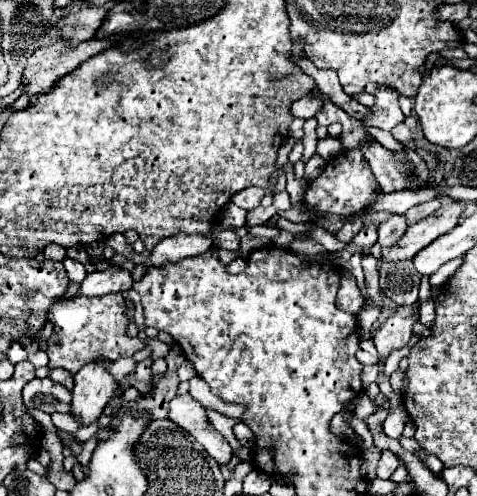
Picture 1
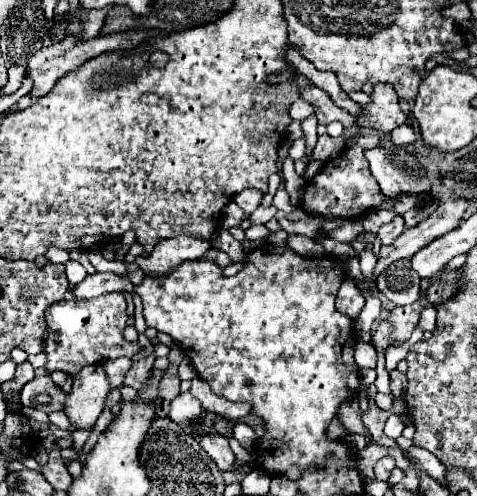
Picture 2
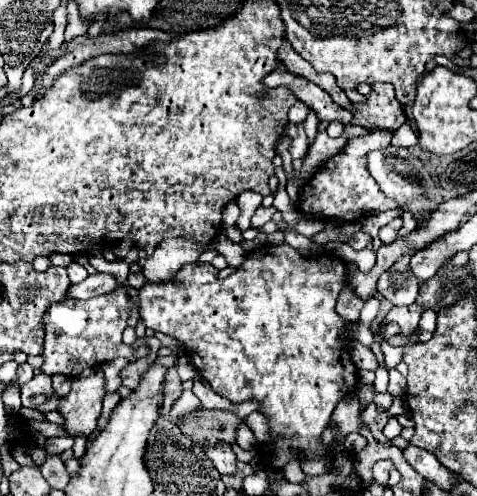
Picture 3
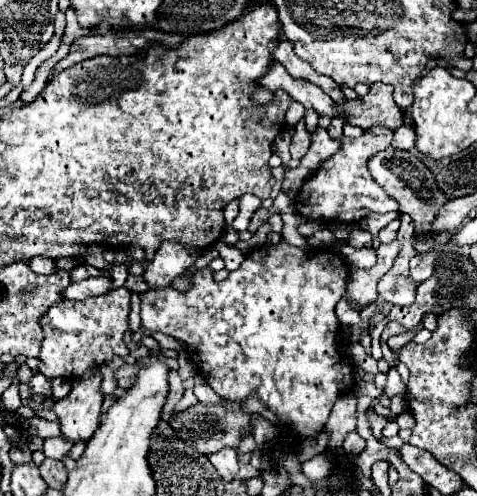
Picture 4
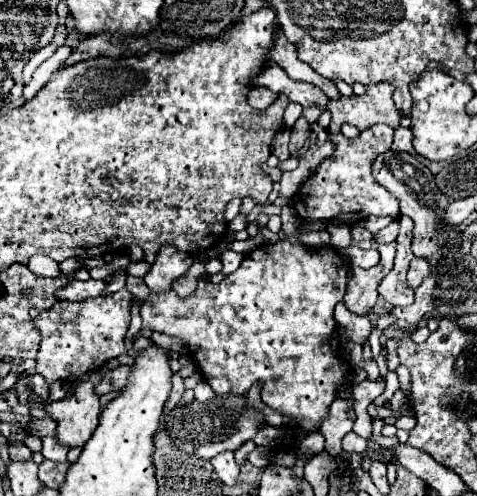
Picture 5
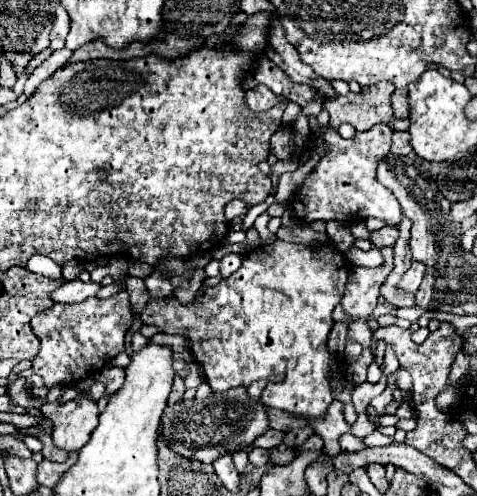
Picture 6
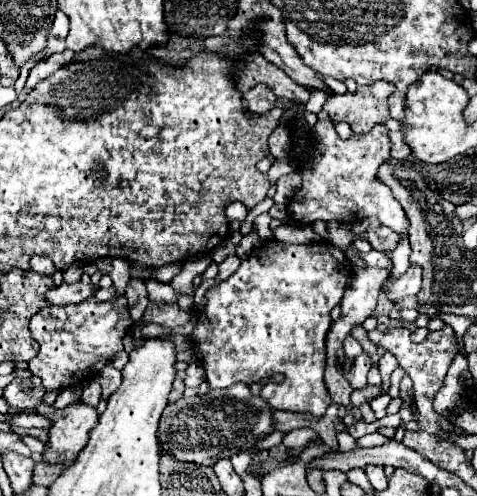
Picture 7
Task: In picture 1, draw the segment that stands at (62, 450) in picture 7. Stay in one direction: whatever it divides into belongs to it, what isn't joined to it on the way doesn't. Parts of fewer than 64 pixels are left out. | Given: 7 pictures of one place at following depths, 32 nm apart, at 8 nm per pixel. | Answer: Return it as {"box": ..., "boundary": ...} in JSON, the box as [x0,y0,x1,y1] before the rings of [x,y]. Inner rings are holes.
{"box":[70,364,118,426],"boundary":[[[86,364],[74,376],[74,390],[70,402],[70,414],[82,424],[88,426],[98,420],[104,406],[112,398],[118,384],[100,364]]]}

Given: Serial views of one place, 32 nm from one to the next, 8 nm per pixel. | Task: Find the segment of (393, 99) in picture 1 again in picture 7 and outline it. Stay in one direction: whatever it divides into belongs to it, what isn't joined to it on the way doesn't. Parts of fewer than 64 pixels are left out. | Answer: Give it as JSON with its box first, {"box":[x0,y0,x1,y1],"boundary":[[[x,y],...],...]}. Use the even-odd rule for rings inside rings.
{"box":[324,82,392,134],"boundary":[[[374,82],[370,86],[360,86],[352,94],[332,94],[324,110],[334,124],[346,122],[354,134],[366,134],[388,118],[388,96],[392,92],[392,84]]]}

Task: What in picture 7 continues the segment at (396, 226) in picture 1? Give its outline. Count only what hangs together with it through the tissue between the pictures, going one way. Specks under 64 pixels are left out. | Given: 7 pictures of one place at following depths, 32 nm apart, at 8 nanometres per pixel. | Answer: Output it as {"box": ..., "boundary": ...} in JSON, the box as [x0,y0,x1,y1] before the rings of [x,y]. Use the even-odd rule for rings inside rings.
{"box":[360,226,400,250],"boundary":[[[386,226],[368,228],[366,232],[360,234],[360,238],[368,240],[374,250],[394,250],[398,246],[398,242],[400,242],[400,236],[396,236],[396,232],[392,232]]]}

